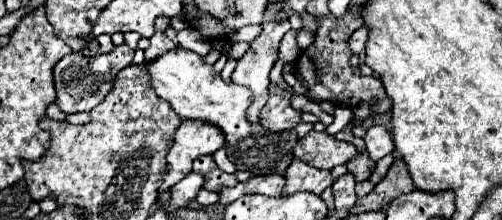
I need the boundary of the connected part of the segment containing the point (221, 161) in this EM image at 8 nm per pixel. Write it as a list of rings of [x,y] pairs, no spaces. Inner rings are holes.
[[[224,146],[221,149],[217,150],[212,156],[218,168],[226,173],[234,174],[236,171],[236,166],[228,158],[226,151],[227,149]]]

